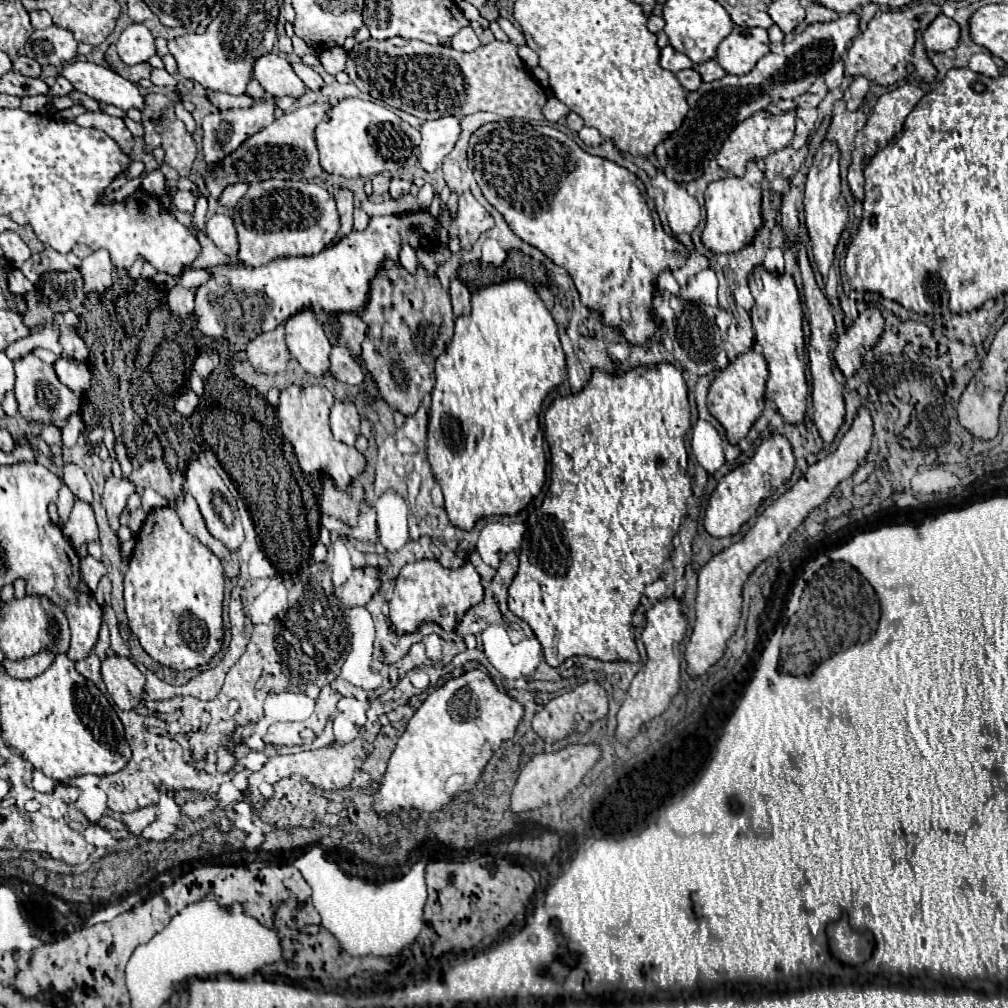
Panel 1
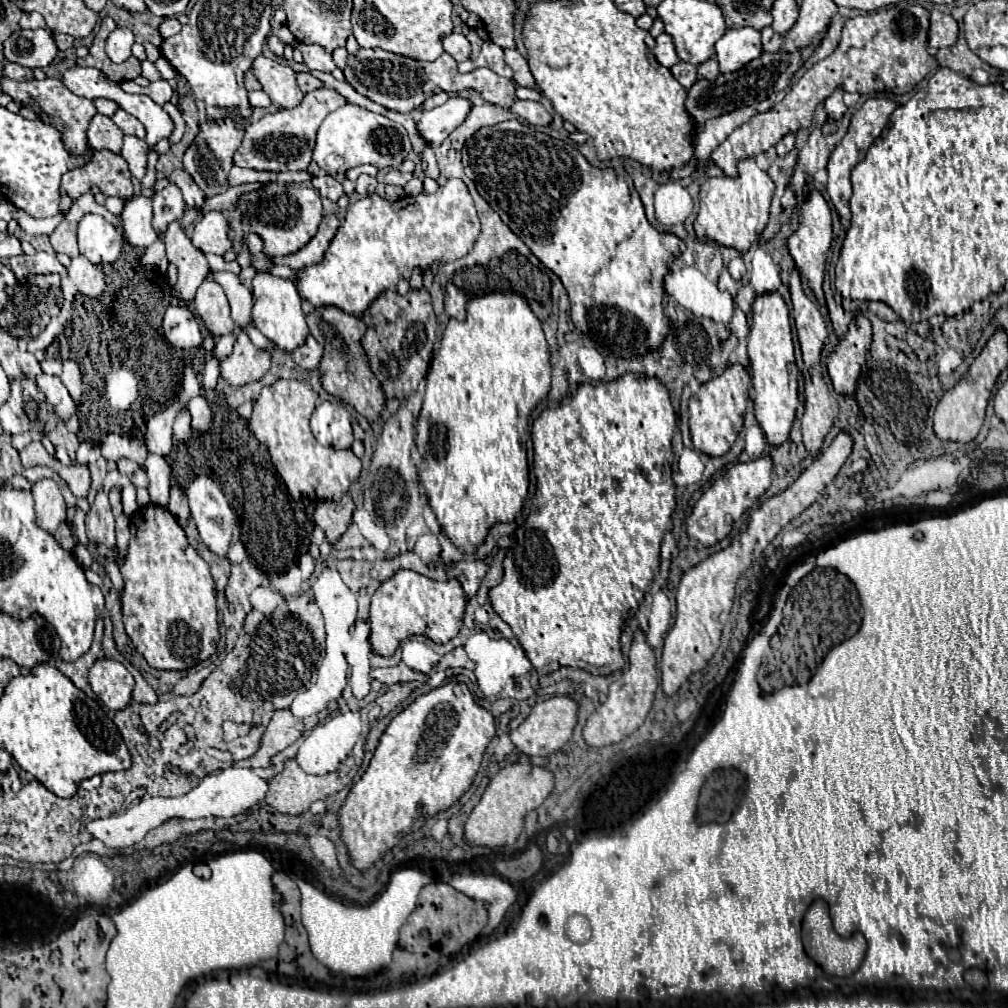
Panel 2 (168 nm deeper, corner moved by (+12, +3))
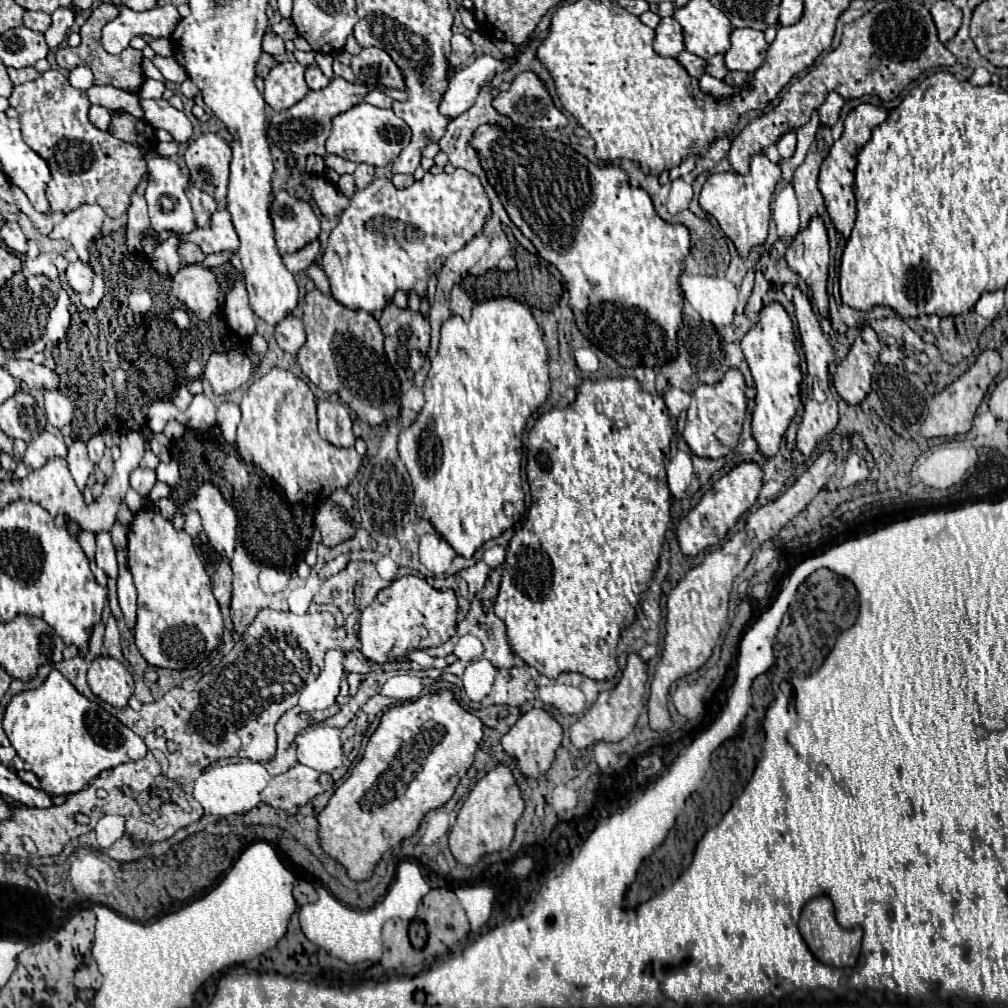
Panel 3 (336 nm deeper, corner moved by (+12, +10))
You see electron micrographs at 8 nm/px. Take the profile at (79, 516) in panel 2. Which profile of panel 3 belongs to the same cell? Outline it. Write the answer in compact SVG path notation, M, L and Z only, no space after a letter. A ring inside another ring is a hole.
M81 530L81 532L79 532L79 544L81 544L85 556L87 556L89 560L93 560L93 554L95 554L95 536L93 536L91 532Z

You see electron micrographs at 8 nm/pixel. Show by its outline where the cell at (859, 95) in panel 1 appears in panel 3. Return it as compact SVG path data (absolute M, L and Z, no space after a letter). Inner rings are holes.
M831 92L831 94L827 96L827 100L823 102L823 106L819 108L821 124L825 124L825 126L833 126L833 124L839 120L839 114L841 114L843 104L845 104L845 100L843 100L837 92Z

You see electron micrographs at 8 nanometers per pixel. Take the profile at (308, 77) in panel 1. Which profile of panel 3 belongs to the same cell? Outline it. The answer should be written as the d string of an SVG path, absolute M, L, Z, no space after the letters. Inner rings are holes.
M309 66L305 70L305 82L309 84L311 90L319 90L319 88L325 88L329 84L329 78L317 66Z

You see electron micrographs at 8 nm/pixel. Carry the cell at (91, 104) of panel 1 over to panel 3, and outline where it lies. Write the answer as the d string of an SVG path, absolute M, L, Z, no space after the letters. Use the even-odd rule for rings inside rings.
M47 70L33 82L13 86L13 94L9 98L9 104L19 112L21 134L23 134L25 142L37 154L41 154L41 158L47 160L47 164L51 168L53 180L47 184L47 198L49 198L53 212L71 212L81 202L97 202L105 208L107 216L117 218L129 208L129 204L131 204L129 194L139 184L141 176L145 174L149 158L159 156L159 152L155 148L133 146L129 142L113 138L109 132L99 132L89 122L89 116L87 116L89 108L91 108L87 94L83 90L73 88L69 84L69 80L59 70Z

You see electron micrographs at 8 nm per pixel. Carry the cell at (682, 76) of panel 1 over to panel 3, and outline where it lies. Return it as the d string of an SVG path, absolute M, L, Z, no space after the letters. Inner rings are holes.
M683 50L683 52L677 56L677 60L681 62L681 66L683 66L693 78L699 80L699 78L703 76L703 68L705 68L705 60L703 60L703 58L699 58L699 56Z

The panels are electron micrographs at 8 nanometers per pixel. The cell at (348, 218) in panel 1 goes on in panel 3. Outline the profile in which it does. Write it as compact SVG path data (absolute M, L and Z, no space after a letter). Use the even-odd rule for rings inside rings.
M313 240L313 242L309 242L307 246L303 246L301 250L293 252L293 254L283 254L283 264L287 266L287 270L291 274L303 272L307 266L313 264L315 256L319 254L319 248L321 248L321 242L319 240Z

